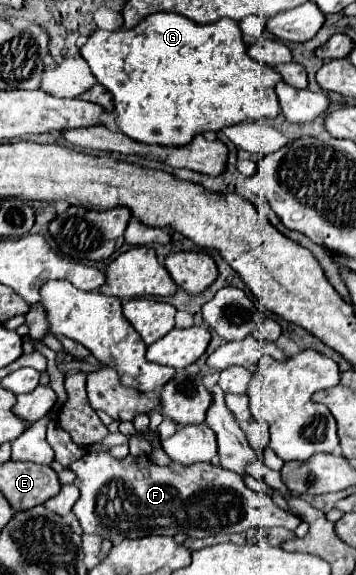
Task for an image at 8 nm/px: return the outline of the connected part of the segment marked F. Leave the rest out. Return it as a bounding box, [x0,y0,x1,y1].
[70,453,300,543]

